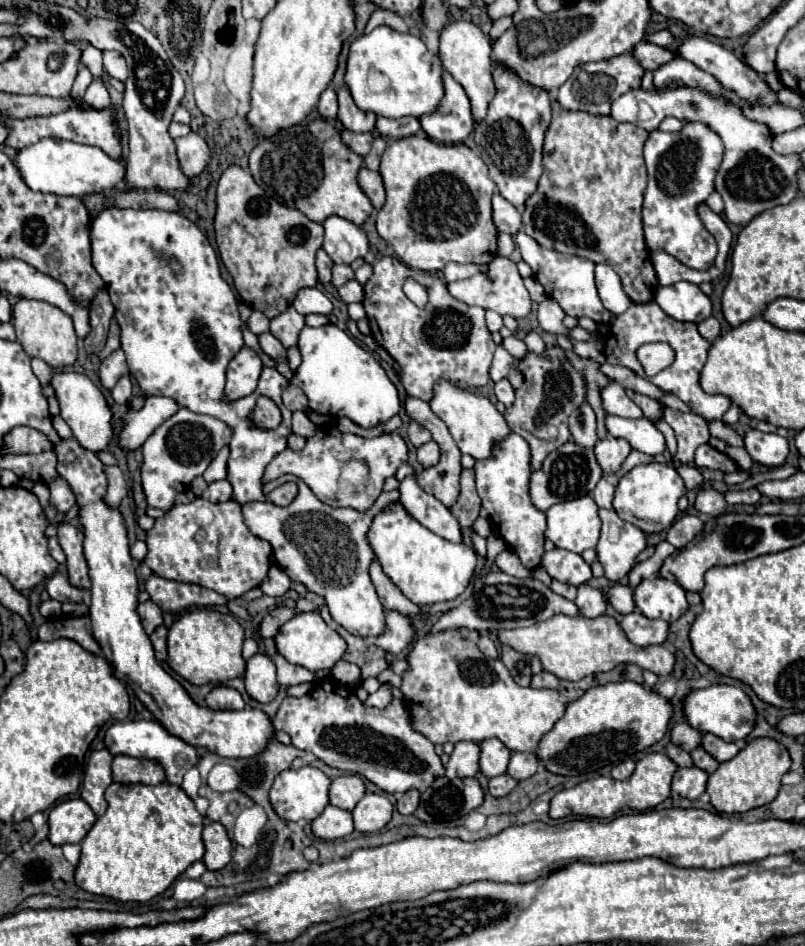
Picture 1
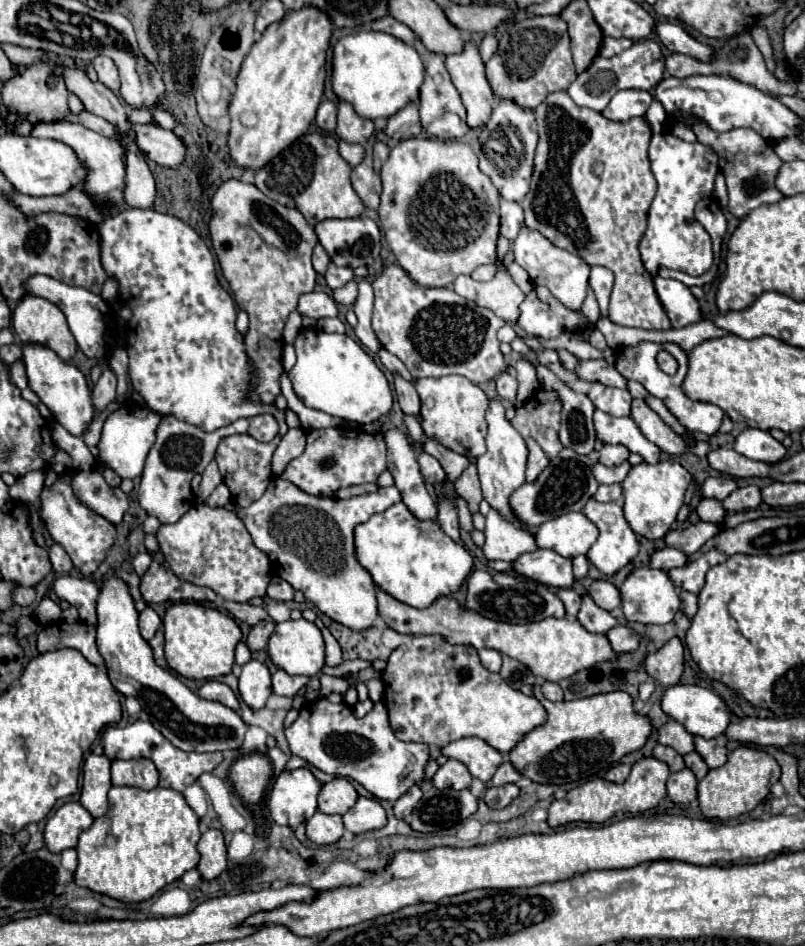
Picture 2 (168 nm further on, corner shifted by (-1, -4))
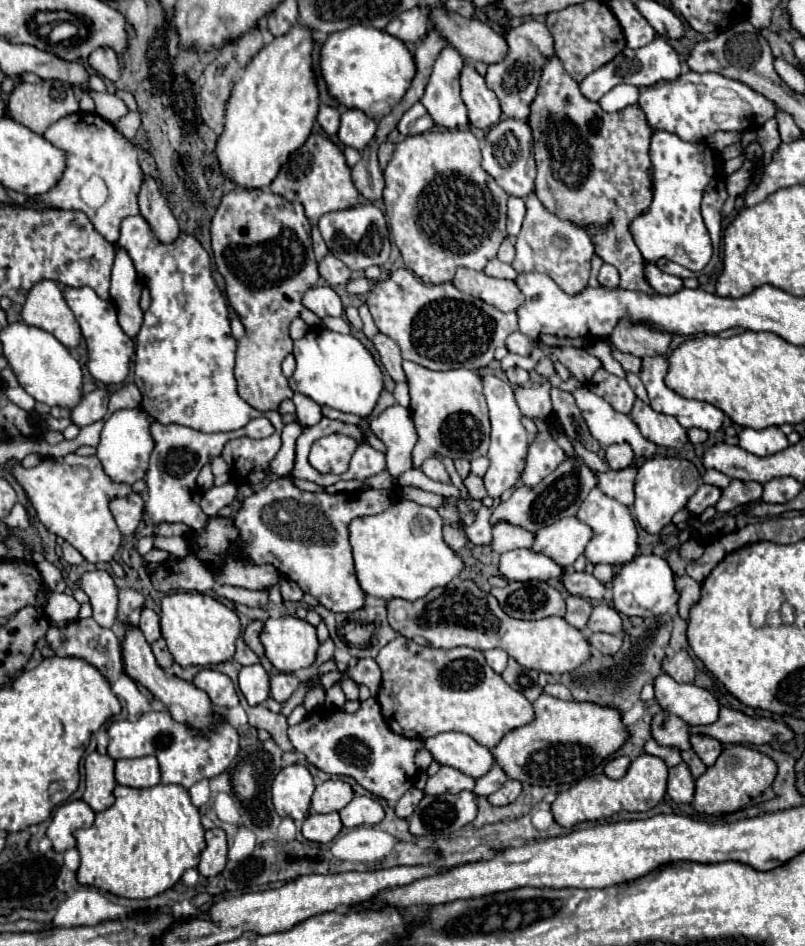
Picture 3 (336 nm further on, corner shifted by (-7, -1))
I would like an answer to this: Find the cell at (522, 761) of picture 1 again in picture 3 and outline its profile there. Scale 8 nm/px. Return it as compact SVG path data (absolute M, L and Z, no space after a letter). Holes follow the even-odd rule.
M494 764L482 778L476 780L476 786L474 786L472 792L474 792L476 796L490 796L490 794L496 792L506 780L508 780L508 776L504 774L504 770L502 770L498 764Z

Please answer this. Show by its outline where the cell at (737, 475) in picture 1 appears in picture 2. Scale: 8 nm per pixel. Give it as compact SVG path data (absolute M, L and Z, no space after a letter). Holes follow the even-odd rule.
M708 477L704 483L702 483L702 497L714 497L714 499L724 499L728 497L734 489L738 489L736 481L732 477Z

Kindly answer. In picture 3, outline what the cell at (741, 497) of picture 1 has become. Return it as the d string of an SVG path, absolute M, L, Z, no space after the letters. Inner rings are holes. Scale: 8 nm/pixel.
M732 480L724 490L720 500L716 502L718 512L734 512L738 508L744 508L746 504L758 502L762 498L762 484L758 482L742 482Z

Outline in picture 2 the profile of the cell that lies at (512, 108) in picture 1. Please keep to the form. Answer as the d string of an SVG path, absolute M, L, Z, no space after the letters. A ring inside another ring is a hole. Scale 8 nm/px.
M504 101L494 107L490 121L480 131L480 147L484 153L484 161L480 161L480 169L490 177L490 181L496 185L500 195L506 201L520 203L528 189L530 189L530 177L534 169L534 151L538 145L538 131L536 131L536 117L532 109L520 109L514 101Z

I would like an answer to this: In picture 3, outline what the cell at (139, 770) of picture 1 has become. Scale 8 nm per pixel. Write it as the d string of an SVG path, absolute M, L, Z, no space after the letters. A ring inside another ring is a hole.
M156 756L116 760L114 778L122 786L152 788L152 786L160 784L160 766L158 766Z

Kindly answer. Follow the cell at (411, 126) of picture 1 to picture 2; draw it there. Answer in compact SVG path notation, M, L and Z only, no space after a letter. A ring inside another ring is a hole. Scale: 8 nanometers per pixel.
M410 103L408 107L404 107L402 111L398 111L396 115L392 115L386 121L386 129L384 133L396 141L402 139L410 139L410 137L418 137L422 133L420 127L420 117L418 117L418 103Z

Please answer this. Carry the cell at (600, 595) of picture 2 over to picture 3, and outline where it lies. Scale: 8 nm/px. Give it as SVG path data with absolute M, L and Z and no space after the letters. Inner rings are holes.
M566 568L566 574L562 574L560 582L566 588L566 592L572 596L582 596L582 598L590 598L590 600L604 598L604 590L606 590L604 584L598 582L588 572L576 572L576 570Z

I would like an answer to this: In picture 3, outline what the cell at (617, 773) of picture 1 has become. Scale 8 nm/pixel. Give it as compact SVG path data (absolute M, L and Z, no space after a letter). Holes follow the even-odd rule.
M618 756L618 758L612 758L612 760L604 766L604 774L606 774L608 778L622 778L622 776L626 774L628 766L630 766L630 758Z

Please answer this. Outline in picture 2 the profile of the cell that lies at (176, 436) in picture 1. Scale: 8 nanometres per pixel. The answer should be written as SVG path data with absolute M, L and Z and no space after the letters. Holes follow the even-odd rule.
M264 413L264 415L254 415L248 419L236 419L234 423L226 425L226 427L206 433L200 427L180 421L172 415L162 417L162 423L158 425L158 431L156 431L156 443L152 445L152 449L146 457L146 465L144 465L144 473L142 473L142 481L140 481L140 489L138 489L138 499L140 499L142 509L148 515L158 517L160 523L176 523L194 505L194 501L192 501L194 495L190 489L192 477L196 473L202 473L206 469L206 465L214 459L218 443L224 437L234 435L234 433L248 433L256 441L272 441L278 433L278 423L272 415Z

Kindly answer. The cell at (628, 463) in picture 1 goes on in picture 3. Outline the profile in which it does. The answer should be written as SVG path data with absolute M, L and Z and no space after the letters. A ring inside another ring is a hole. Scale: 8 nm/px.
M572 440L572 446L574 446L574 450L576 450L576 454L592 468L592 470L598 470L598 472L606 472L608 470L608 464L604 462L604 460L600 460L598 458L598 454L594 454L594 452L590 452L590 450L586 450L578 440Z

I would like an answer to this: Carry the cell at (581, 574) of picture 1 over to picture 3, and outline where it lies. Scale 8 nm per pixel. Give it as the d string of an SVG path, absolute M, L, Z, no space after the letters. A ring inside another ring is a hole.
M510 550L498 556L498 570L508 580L558 580L564 568L532 550Z

